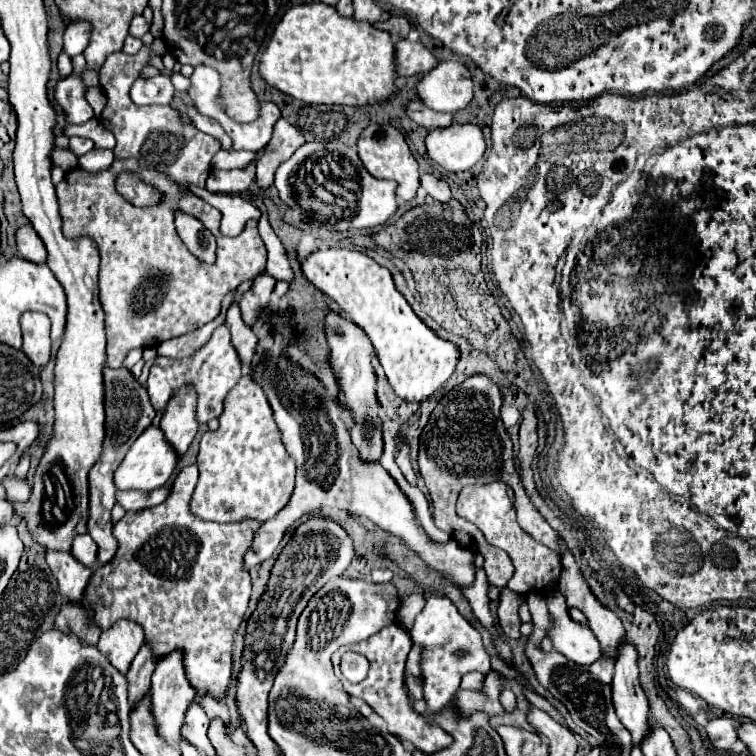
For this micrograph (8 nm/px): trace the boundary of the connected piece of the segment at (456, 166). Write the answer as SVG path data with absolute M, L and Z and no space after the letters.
M452 124L430 130L424 142L428 156L448 172L470 170L486 150L482 130L476 124Z

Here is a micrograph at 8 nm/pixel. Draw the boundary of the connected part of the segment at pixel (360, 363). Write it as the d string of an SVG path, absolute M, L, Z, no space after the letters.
M328 312L324 318L324 332L326 332L326 342L330 348L330 364L332 372L338 382L338 390L344 394L346 410L350 412L354 426L348 430L352 444L360 450L360 458L364 462L378 462L384 452L384 440L382 440L382 420L380 420L380 402L376 396L376 366L374 366L374 346L348 318L344 318L338 312Z

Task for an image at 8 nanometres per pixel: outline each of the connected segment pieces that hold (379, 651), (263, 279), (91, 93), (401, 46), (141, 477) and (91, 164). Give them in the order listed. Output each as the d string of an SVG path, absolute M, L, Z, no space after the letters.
M390 624L390 626L382 628L380 632L376 632L374 636L370 636L368 640L338 648L332 654L332 664L334 664L336 676L340 678L342 674L340 674L340 668L336 666L336 660L346 650L354 650L354 652L364 654L370 660L370 672L368 672L366 680L362 680L360 684L350 684L346 678L340 678L340 682L344 684L344 690L348 694L354 694L354 696L362 698L388 724L388 732L390 734L394 734L400 740L412 742L418 750L424 750L426 754L432 754L432 752L438 752L438 750L450 746L452 744L452 736L446 734L442 728L438 728L434 724L428 724L428 720L424 716L416 714L412 710L412 706L410 706L408 694L404 690L404 662L406 662L406 656L410 652L410 648L412 648L412 640L410 640L408 630L402 628L400 624Z
M262 272L258 274L254 280L252 280L252 286L248 292L244 292L242 300L240 300L240 312L242 312L242 318L248 326L254 326L258 314L268 306L270 302L270 294L274 290L274 276Z
M90 86L90 88L86 90L86 98L88 98L88 104L90 104L92 110L94 110L94 118L98 118L100 112L102 112L102 108L104 108L104 104L106 104L106 96L102 94L100 88Z
M398 40L396 42L394 68L396 68L398 76L426 74L436 64L438 64L438 60L430 54L428 48L424 48L422 42L410 42L410 40Z
M150 426L132 444L132 448L126 454L126 458L118 466L118 470L114 474L116 490L142 490L142 492L152 492L156 488L162 488L166 484L166 480L172 476L172 470L174 470L176 464L178 464L178 456L172 454L172 446L164 440L162 430Z
M90 150L78 158L78 166L86 172L104 172L114 162L112 150Z

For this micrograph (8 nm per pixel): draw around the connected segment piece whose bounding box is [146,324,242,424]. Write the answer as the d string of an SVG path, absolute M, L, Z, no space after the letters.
M222 324L218 326L210 340L198 348L194 354L186 356L186 358L164 358L158 356L150 368L150 376L148 376L148 394L152 400L152 406L156 412L164 412L168 402L172 400L172 396L180 390L180 386L190 384L196 390L198 396L198 404L196 404L196 422L198 424L206 424L212 418L218 418L222 414L222 406L224 406L224 398L230 392L232 386L236 386L236 382L240 380L240 360L236 350L230 344L230 332L228 328Z

